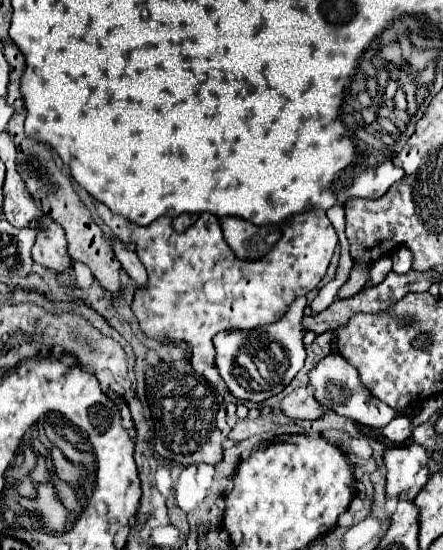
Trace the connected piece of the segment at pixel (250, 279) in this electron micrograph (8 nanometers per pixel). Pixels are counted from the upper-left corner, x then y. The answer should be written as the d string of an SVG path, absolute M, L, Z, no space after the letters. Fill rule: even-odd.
M93 200L101 220L125 244L137 244L137 256L145 266L149 280L145 288L135 290L131 310L147 338L185 342L193 350L193 370L203 374L215 366L213 334L221 330L253 330L257 326L281 320L291 302L309 290L317 288L323 280L337 246L337 234L325 216L325 210L311 210L291 218L281 232L275 248L255 260L239 260L223 238L219 218L201 214L197 222L185 232L177 234L169 226L169 218L157 218L149 226L137 226L117 214L105 204ZM205 284L221 284L221 296L209 298Z

